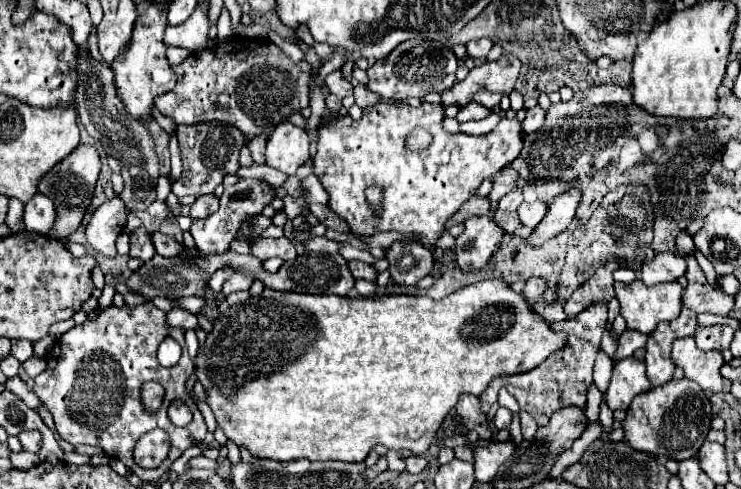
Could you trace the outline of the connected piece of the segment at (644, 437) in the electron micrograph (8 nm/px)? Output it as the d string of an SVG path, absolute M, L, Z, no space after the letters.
M672 379L662 387L652 387L640 397L634 397L634 403L628 409L622 427L626 429L626 441L630 447L658 457L682 461L698 453L710 431L710 419L710 401L698 383L690 379Z

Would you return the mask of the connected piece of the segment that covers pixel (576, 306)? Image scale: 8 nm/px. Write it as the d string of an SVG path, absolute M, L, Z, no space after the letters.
M606 263L604 267L600 267L598 271L594 271L594 275L580 285L572 297L564 303L564 313L568 317L578 315L580 311L584 311L588 305L592 305L594 301L604 301L608 303L614 297L614 279L612 279L612 271L616 269L616 263Z

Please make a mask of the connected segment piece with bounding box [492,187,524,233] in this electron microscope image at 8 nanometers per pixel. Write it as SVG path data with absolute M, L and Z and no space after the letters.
M514 187L506 197L502 197L498 201L498 205L492 209L492 215L496 219L496 223L506 231L506 233L512 233L520 221L518 221L518 215L516 215L516 209L518 205L524 201L522 197L522 189L520 187Z

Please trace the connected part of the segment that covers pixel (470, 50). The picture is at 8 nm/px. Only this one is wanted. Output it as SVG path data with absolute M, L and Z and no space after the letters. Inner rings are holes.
M486 37L484 39L474 39L474 41L466 43L466 53L468 53L470 59L484 59L492 45L494 45L492 39L486 39Z

